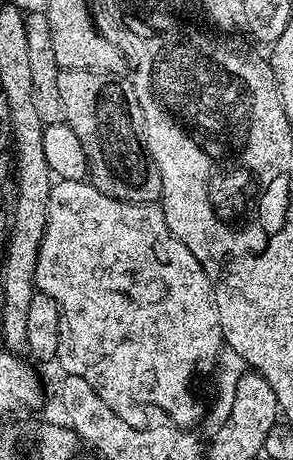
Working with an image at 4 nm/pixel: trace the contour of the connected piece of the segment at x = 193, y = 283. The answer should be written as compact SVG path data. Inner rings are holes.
M86 180L80 182L55 181L50 187L46 231L40 244L34 284L41 293L52 296L52 300L56 300L56 304L60 308L60 344L56 362L57 365L63 366L61 369L65 373L81 376L83 380L88 380L88 384L92 384L96 396L100 396L100 400L104 400L104 404L108 404L108 408L121 411L122 406L128 405L129 402L134 406L155 406L160 413L167 414L170 417L167 419L179 428L190 428L195 425L193 422L198 418L198 402L194 399L193 392L190 391L190 385L194 382L194 373L205 362L214 364L224 349L222 329L214 307L210 278L204 272L204 268L200 268L196 256L192 256L192 252L188 252L188 248L184 244L180 244L180 240L176 240L176 236L172 236L172 232L164 220L161 205L152 202L125 202L100 192Z

